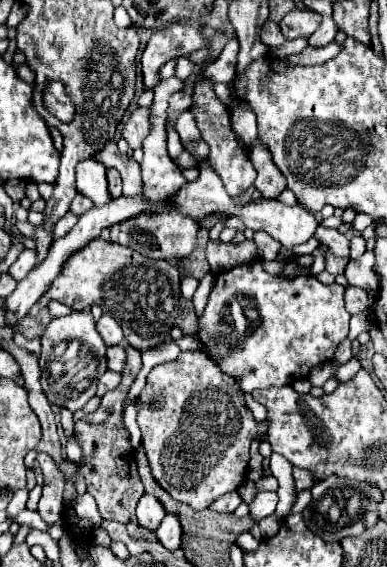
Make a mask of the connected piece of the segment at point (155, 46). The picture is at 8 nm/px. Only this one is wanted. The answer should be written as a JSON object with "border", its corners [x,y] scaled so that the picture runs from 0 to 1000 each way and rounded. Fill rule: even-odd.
{"border":[[[437,41],[426,51],[401,55],[364,97],[364,125],[375,157],[395,157],[411,146],[411,118],[432,108],[525,86],[535,69],[509,51],[478,41]]]}

